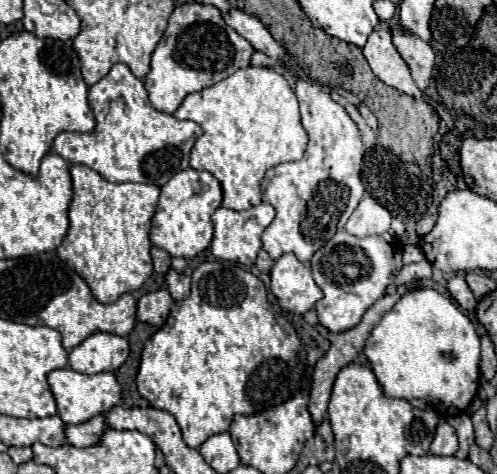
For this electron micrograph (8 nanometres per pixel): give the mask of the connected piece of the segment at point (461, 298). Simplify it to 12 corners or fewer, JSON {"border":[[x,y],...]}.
{"border":[[462,276],[448,280],[448,292],[464,310],[474,312],[478,300]]}

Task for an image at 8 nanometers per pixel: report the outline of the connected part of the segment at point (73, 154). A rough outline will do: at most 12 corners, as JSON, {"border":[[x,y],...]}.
{"border":[[126,64],[88,90],[90,134],[56,152],[110,182],[162,186],[190,164],[192,120],[152,108]]}

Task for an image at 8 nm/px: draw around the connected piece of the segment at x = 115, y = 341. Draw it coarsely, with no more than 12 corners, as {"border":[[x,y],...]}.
{"border":[[96,332],[68,354],[82,374],[114,372],[128,340]]}

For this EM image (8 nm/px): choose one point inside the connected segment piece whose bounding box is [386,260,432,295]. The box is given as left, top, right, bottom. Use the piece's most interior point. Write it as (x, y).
(407, 275)

